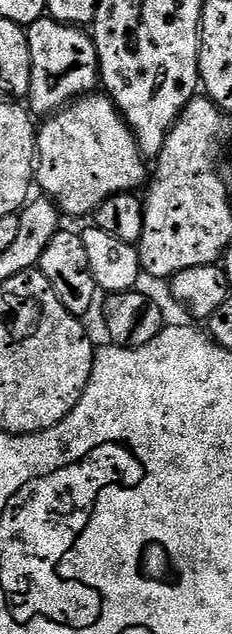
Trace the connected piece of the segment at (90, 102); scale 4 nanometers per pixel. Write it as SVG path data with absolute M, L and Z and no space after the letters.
M107 95L82 96L45 120L48 121L39 125L36 134L34 184L65 217L91 217L106 198L136 192L139 184L149 179L136 139Z

